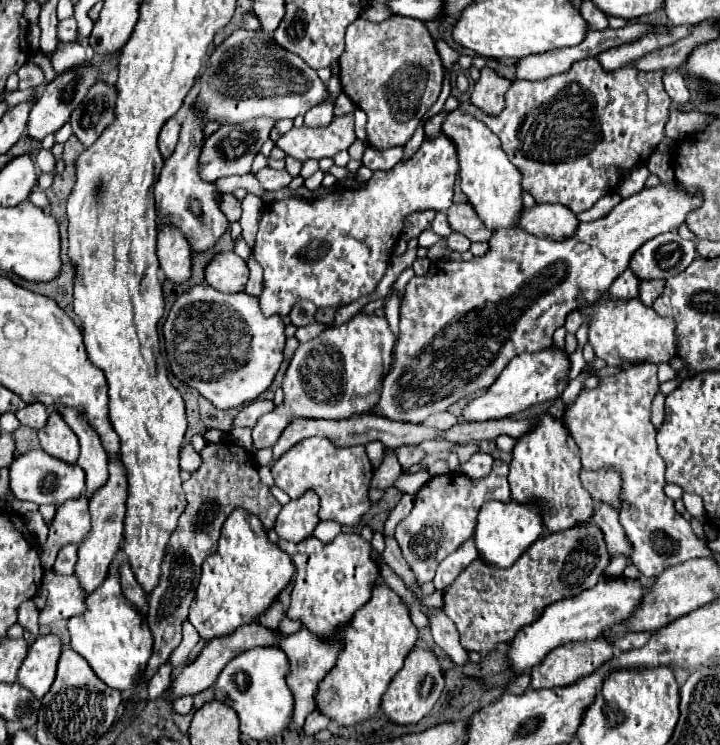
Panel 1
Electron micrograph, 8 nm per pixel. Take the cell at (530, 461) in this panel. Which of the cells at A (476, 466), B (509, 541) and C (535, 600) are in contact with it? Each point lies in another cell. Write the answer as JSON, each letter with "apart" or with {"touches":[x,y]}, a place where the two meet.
{"A":"apart","B":{"touches":[538,504]},"C":{"touches":[568,527]}}

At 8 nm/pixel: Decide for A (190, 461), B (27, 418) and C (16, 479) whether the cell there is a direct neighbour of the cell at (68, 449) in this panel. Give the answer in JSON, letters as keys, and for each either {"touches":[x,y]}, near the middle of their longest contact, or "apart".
{"A":"apart","B":{"touches":[45,422]},"C":{"touches":[57,457]}}

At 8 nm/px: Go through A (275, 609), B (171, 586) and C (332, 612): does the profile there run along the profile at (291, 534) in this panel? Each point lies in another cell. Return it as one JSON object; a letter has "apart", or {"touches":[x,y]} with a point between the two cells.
{"A":"apart","B":{"touches":[277,515]},"C":{"touches":[305,539]}}

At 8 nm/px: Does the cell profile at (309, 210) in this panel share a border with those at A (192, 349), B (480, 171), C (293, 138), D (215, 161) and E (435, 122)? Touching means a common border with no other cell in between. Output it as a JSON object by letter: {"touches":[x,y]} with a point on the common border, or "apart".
{"A":{"touches":[264,313]},"B":{"touches":[457,151]},"C":"apart","D":"apart","E":{"touches":[433,136]}}

